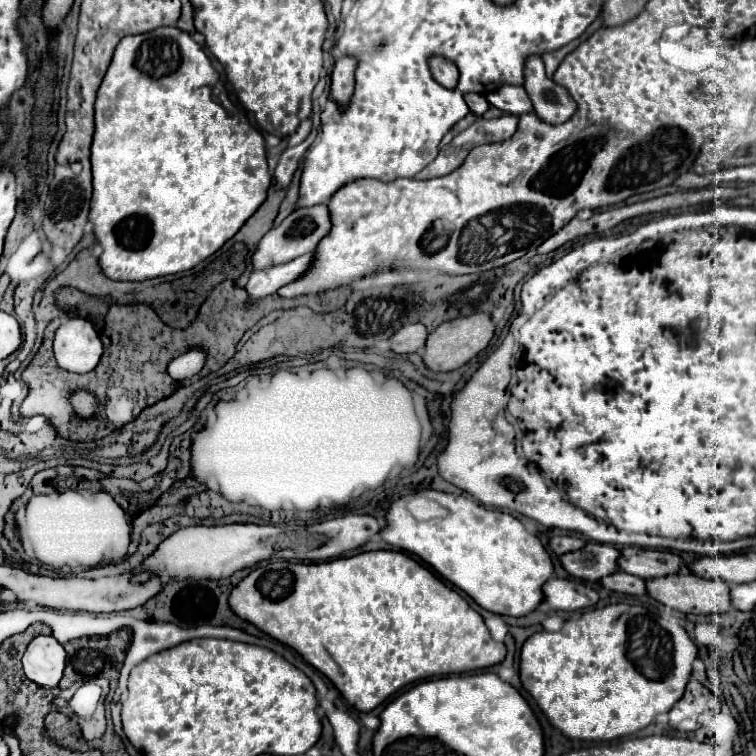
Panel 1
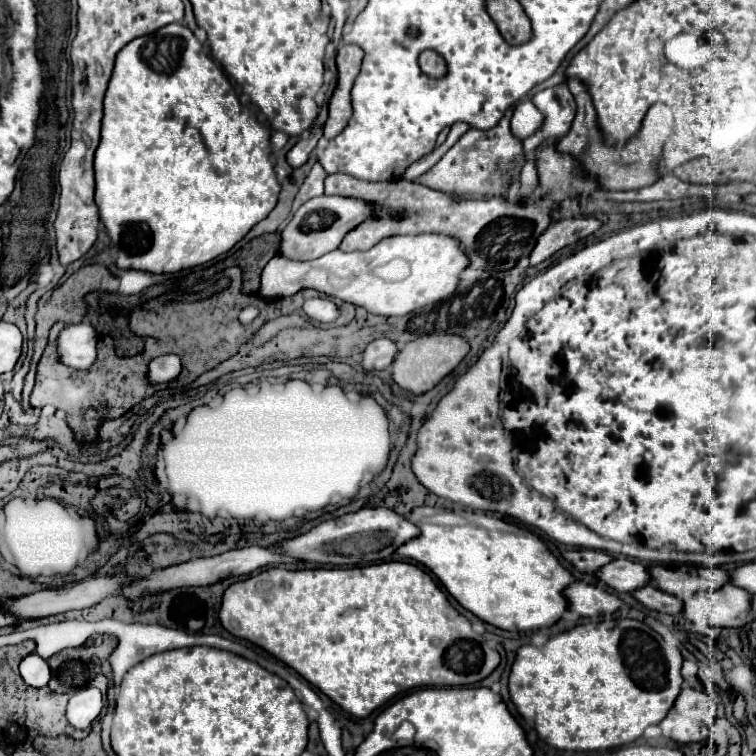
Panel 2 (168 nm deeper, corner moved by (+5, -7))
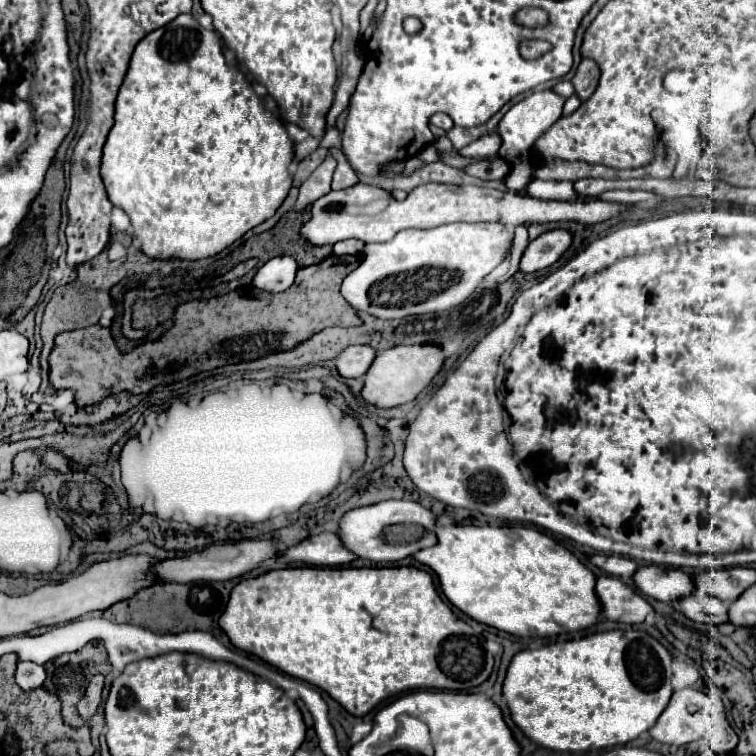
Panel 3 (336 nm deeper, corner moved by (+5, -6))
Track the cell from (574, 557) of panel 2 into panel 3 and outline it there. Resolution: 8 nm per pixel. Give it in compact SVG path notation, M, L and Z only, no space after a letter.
M594 554L590 556L590 562L598 568L602 568L606 574L616 576L616 578L630 578L634 574L634 570L638 568L638 564L630 558L624 556L614 556L614 554Z

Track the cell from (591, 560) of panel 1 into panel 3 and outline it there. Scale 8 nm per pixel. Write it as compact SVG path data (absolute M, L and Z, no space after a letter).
M644 564L636 570L632 582L636 590L642 592L644 596L668 604L692 592L692 576L672 566Z

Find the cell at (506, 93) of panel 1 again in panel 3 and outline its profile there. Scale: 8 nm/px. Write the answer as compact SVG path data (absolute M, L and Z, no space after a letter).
M552 90L534 92L528 98L514 104L498 124L498 134L502 138L500 156L510 162L516 162L522 156L526 156L532 150L536 138L540 138L562 116L562 106L564 106L564 100L558 94L554 94Z

